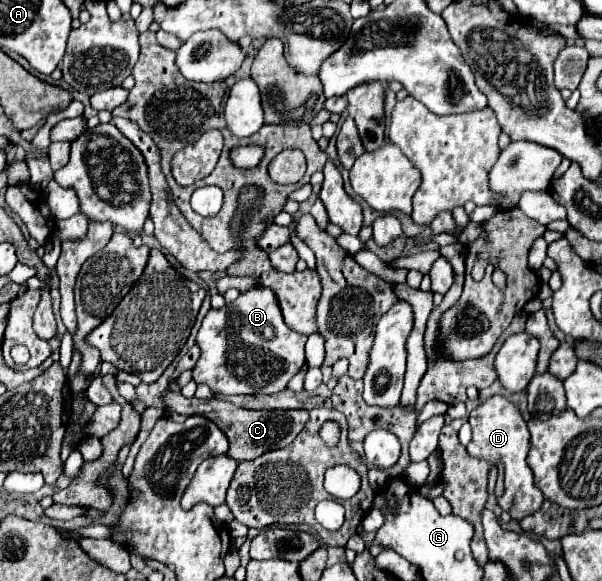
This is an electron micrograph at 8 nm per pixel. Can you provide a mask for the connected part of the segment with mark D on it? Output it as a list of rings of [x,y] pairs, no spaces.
[[[492,396],[470,412],[468,422],[474,432],[472,442],[466,448],[468,454],[474,458],[484,458],[492,464],[500,464],[500,462],[504,464],[504,488],[506,490],[504,490],[504,496],[498,498],[500,508],[518,522],[526,518],[528,514],[534,514],[536,510],[540,510],[544,496],[536,488],[532,470],[526,464],[526,454],[530,450],[530,432],[526,428],[526,422],[522,420],[520,410],[512,402],[508,402],[504,396]]]

